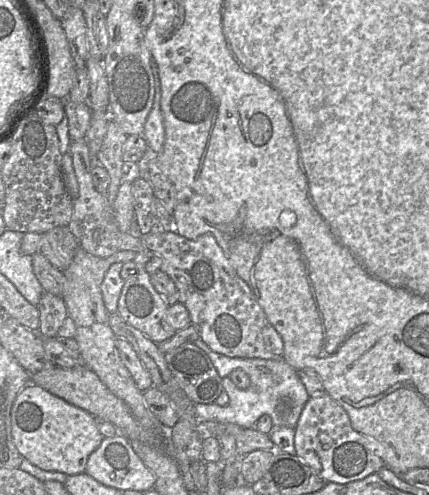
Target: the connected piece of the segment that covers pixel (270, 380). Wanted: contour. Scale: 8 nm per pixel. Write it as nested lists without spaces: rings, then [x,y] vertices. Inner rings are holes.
[[[199,338],[194,342],[211,359],[219,376],[222,379],[224,391],[229,396],[229,404],[221,407],[215,402],[213,404],[195,404],[195,413],[199,422],[233,423],[243,428],[255,428],[258,419],[266,414],[272,419],[273,427],[295,428],[300,414],[311,397],[304,384],[299,378],[298,371],[290,366],[285,359],[261,359],[261,358],[239,358],[228,357],[224,354],[214,352]],[[241,369],[250,378],[250,386],[247,389],[239,389],[229,378],[232,371]],[[284,398],[290,398],[292,407],[286,408]]]

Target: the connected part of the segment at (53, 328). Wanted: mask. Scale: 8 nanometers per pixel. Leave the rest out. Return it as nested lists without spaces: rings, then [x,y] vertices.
[[[45,292],[38,305],[39,328],[37,332],[43,338],[57,337],[58,329],[68,316],[62,297]]]

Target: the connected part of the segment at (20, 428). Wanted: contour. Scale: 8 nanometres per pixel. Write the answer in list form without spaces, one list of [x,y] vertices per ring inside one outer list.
[[[32,382],[22,388],[14,400],[11,434],[24,459],[43,470],[68,476],[85,472],[89,455],[104,439],[90,413]]]

